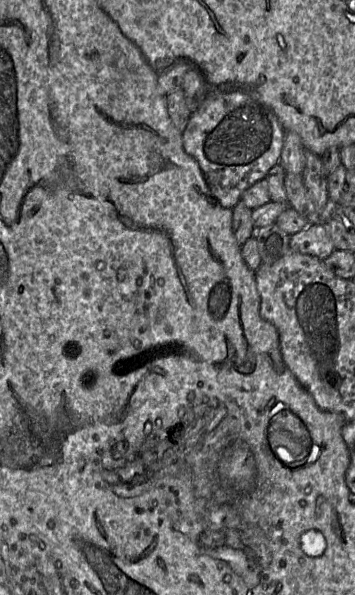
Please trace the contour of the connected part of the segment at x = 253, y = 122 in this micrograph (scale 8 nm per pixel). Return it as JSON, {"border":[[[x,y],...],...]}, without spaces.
{"border":[[[210,88],[183,132],[183,147],[198,162],[220,205],[232,209],[242,193],[279,162],[284,138],[285,130],[268,106],[245,92]]]}

